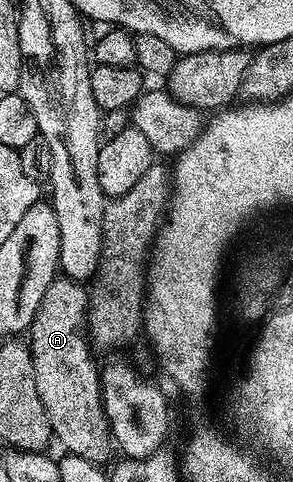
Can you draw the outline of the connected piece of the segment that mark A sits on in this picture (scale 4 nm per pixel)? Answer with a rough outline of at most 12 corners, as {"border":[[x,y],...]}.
{"border":[[56,277],[31,322],[37,396],[66,453],[107,464],[111,426],[85,333]]}

